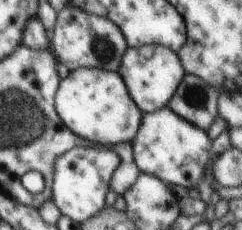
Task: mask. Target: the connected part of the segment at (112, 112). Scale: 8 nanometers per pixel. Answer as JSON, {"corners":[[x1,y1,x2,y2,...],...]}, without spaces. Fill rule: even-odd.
{"corners":[[82,67,69,71,59,82,55,107,64,124,75,135,85,138,89,145,105,148,131,143,143,117,120,73,101,68]]}

